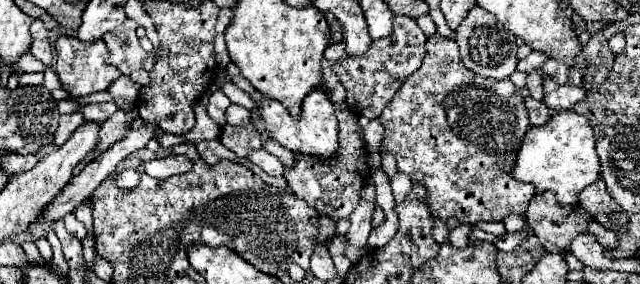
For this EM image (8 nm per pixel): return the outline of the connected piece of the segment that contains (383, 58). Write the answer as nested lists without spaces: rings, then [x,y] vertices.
[[[396,16],[394,18],[394,30],[380,40],[374,40],[366,54],[360,58],[346,56],[340,62],[332,64],[336,76],[340,78],[342,86],[346,88],[346,106],[352,114],[356,116],[366,116],[366,118],[378,118],[386,104],[392,100],[396,90],[402,86],[402,82],[418,70],[422,64],[422,58],[426,54],[426,36],[422,30],[416,26],[414,18],[410,16]]]

